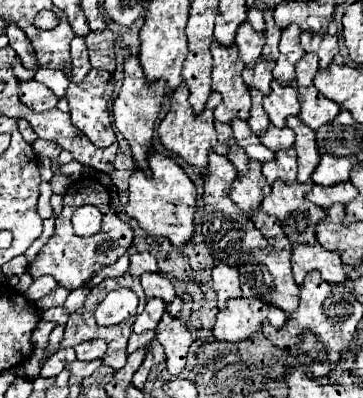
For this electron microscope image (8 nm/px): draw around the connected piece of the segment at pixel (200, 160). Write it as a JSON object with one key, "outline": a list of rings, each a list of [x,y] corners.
{"outline":[[[180,84],[174,94],[172,94],[172,100],[170,100],[170,112],[166,114],[166,118],[160,122],[160,128],[158,128],[158,134],[160,134],[160,142],[164,144],[166,150],[178,154],[180,158],[184,158],[188,164],[192,164],[200,174],[206,172],[206,164],[208,164],[208,152],[214,150],[218,154],[228,154],[228,144],[222,144],[218,142],[216,138],[216,130],[214,130],[214,116],[212,116],[212,110],[214,106],[220,104],[220,94],[218,92],[212,92],[210,98],[208,98],[208,104],[206,108],[200,112],[200,114],[194,114],[192,108],[190,108],[190,102],[188,102],[188,90],[186,90],[186,84]]]}

